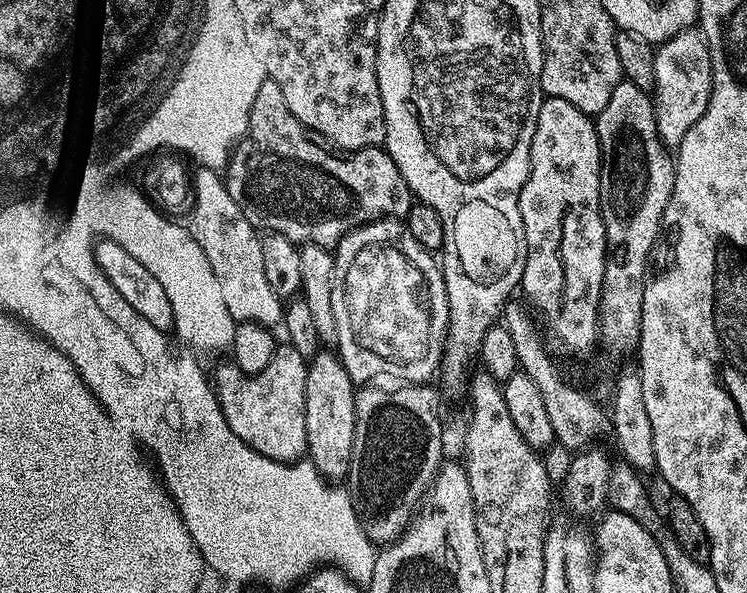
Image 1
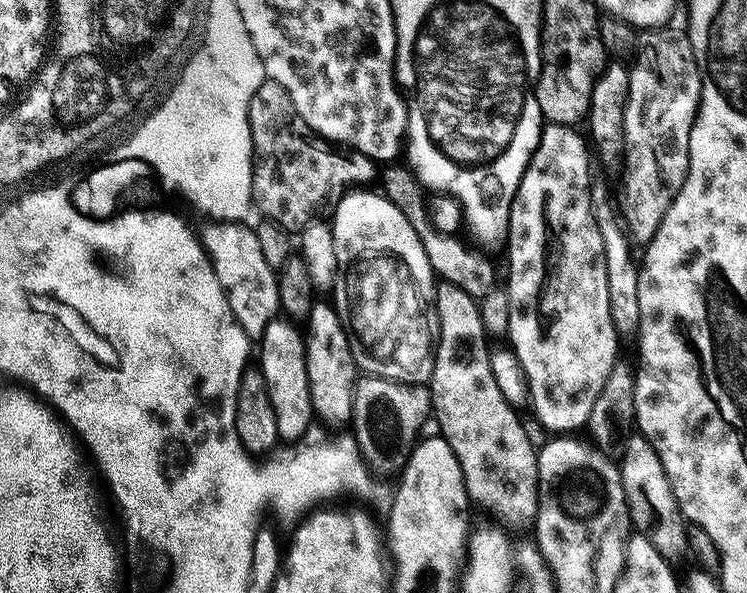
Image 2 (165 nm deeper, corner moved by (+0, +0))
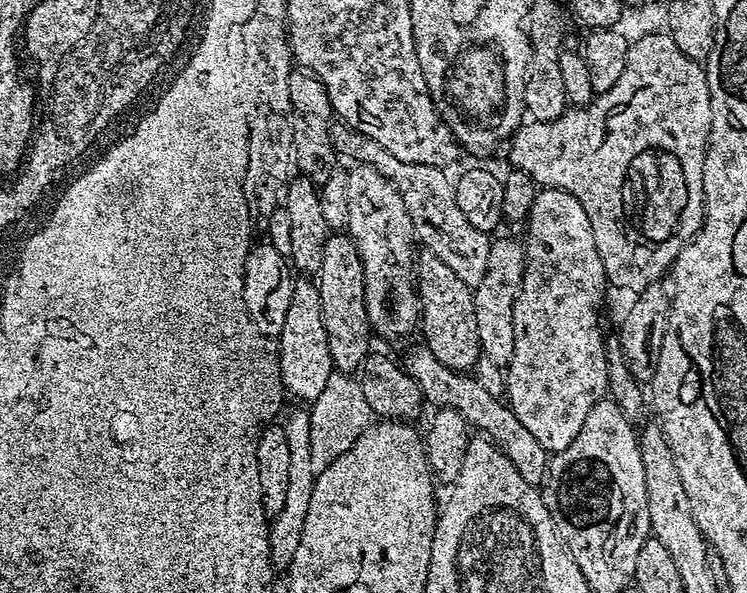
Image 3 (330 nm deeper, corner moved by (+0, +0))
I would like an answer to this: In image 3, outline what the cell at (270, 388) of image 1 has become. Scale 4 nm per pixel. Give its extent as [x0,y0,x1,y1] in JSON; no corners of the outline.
[278,274,333,401]

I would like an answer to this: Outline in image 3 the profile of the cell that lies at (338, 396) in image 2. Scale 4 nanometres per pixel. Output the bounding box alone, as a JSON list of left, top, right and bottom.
[314,235,370,374]

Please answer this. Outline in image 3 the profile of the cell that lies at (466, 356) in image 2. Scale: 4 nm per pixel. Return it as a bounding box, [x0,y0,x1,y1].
[414,250,482,372]

